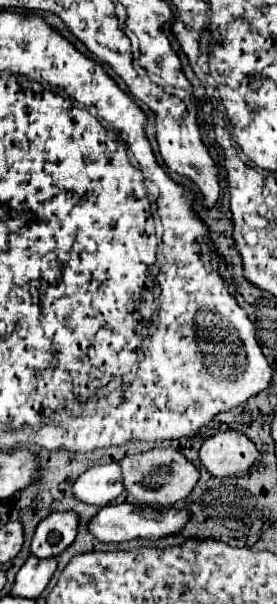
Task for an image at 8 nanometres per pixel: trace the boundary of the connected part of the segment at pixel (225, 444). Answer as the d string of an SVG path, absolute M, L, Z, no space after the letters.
M223 431L209 437L199 449L199 459L215 477L247 473L259 457L255 443L241 431Z

